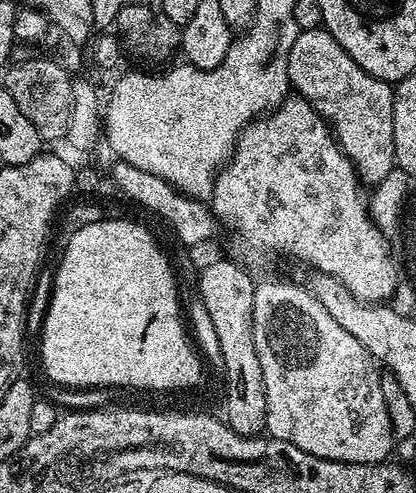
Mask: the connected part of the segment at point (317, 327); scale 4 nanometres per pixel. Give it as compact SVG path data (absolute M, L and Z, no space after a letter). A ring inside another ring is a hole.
M261 279L254 290L252 329L266 386L267 435L290 442L306 454L337 460L339 464L382 464L389 459L388 455L393 455L390 414L382 398L377 361L354 334L342 330L342 326L326 314L322 302L310 295L307 287Z

